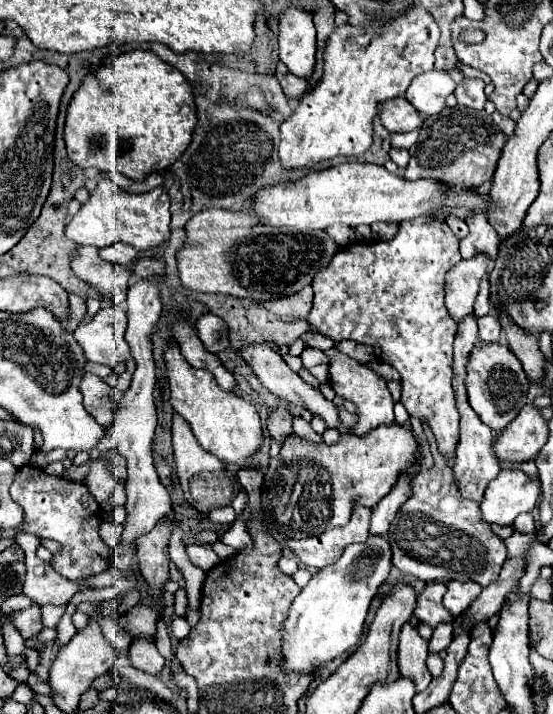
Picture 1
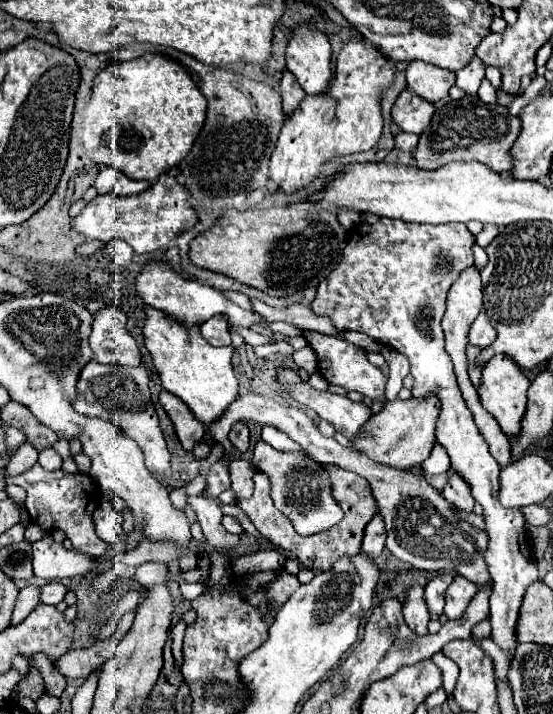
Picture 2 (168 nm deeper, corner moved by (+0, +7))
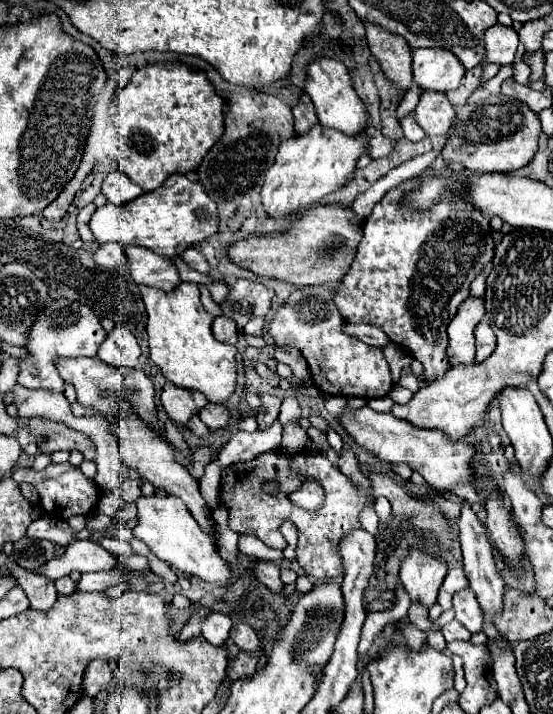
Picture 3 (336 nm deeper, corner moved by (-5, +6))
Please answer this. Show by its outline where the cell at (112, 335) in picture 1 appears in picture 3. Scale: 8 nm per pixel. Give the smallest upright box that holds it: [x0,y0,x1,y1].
[97,325,141,367]

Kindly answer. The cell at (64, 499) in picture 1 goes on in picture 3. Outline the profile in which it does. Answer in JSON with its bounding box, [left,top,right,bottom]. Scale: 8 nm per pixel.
[11,463,99,519]

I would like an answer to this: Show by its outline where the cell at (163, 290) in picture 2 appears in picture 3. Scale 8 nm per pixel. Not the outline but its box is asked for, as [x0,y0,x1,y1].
[123,245,179,291]

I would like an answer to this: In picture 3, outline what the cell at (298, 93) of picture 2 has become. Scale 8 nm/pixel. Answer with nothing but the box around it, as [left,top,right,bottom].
[293,93,319,135]

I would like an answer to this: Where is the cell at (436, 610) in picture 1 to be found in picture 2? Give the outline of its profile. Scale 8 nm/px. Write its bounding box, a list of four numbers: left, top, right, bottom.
[424,574,452,614]

